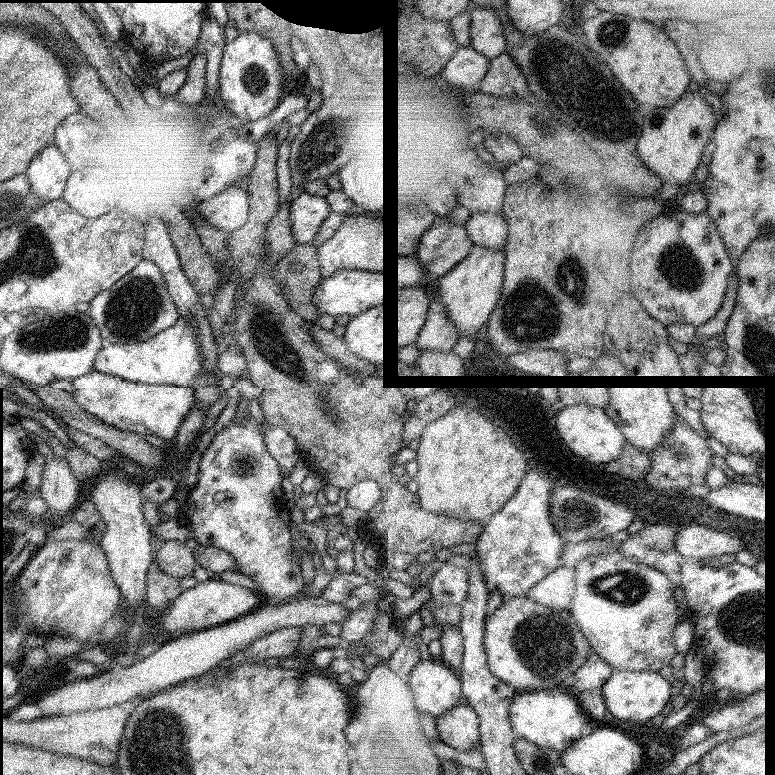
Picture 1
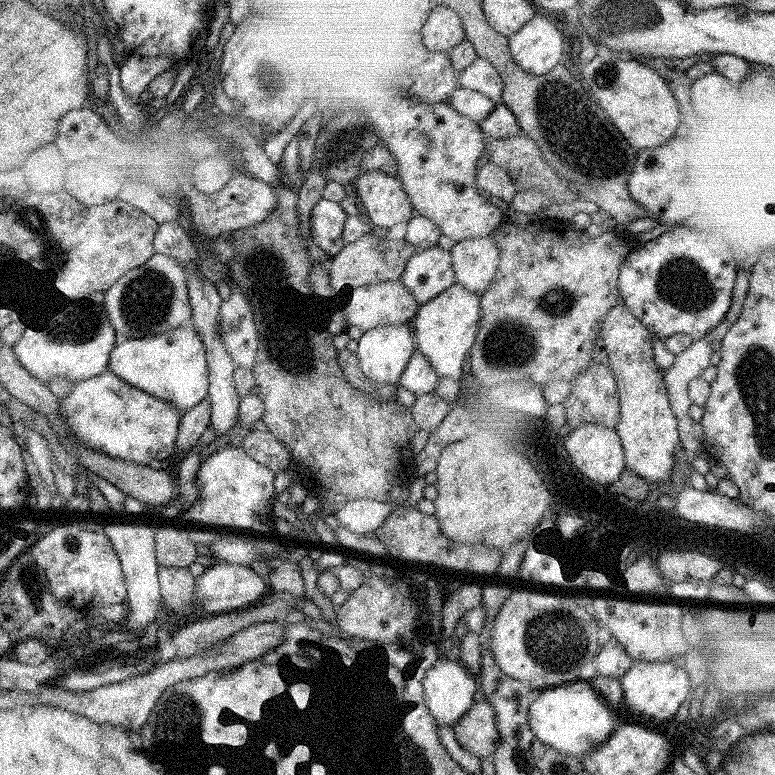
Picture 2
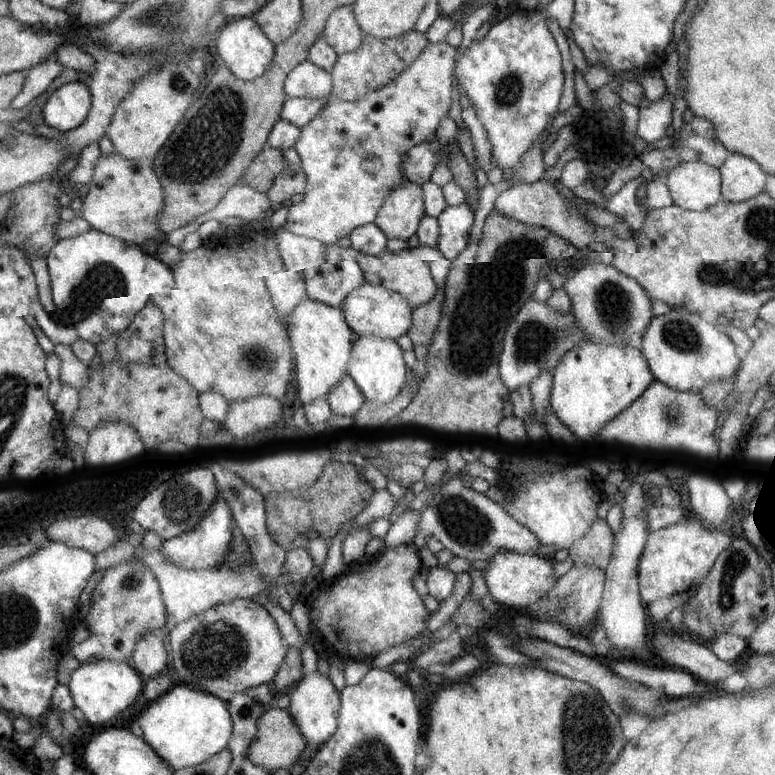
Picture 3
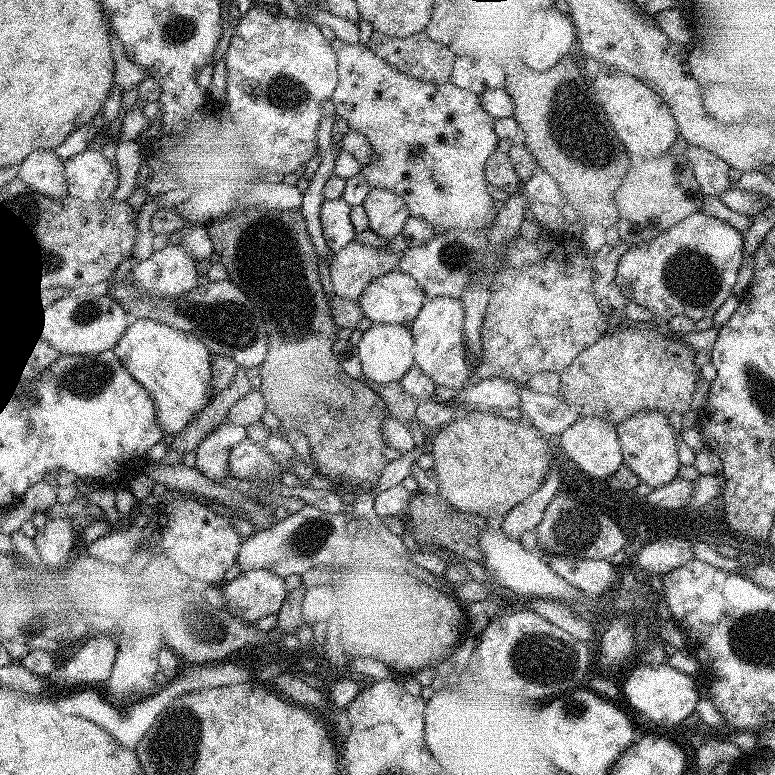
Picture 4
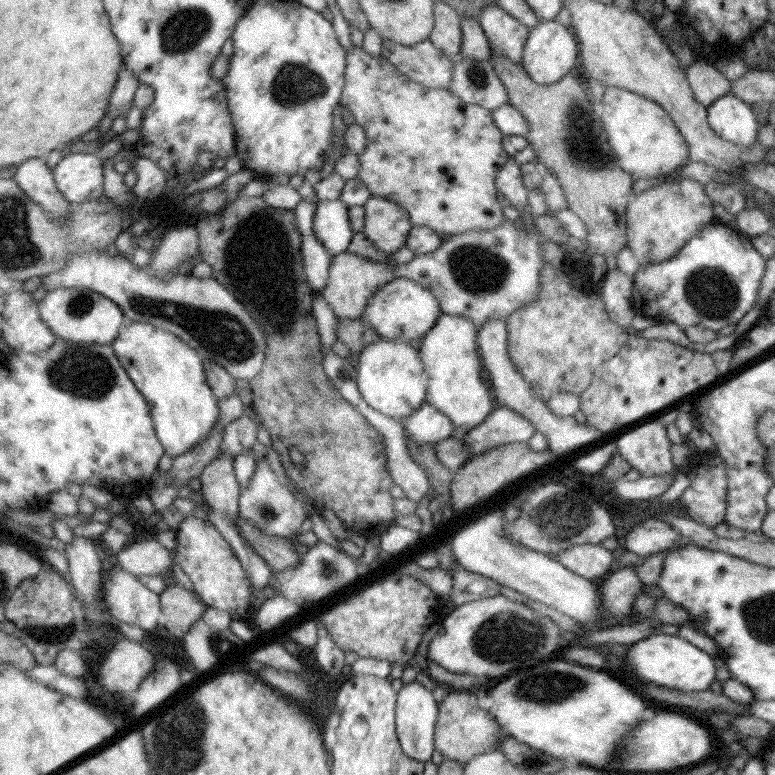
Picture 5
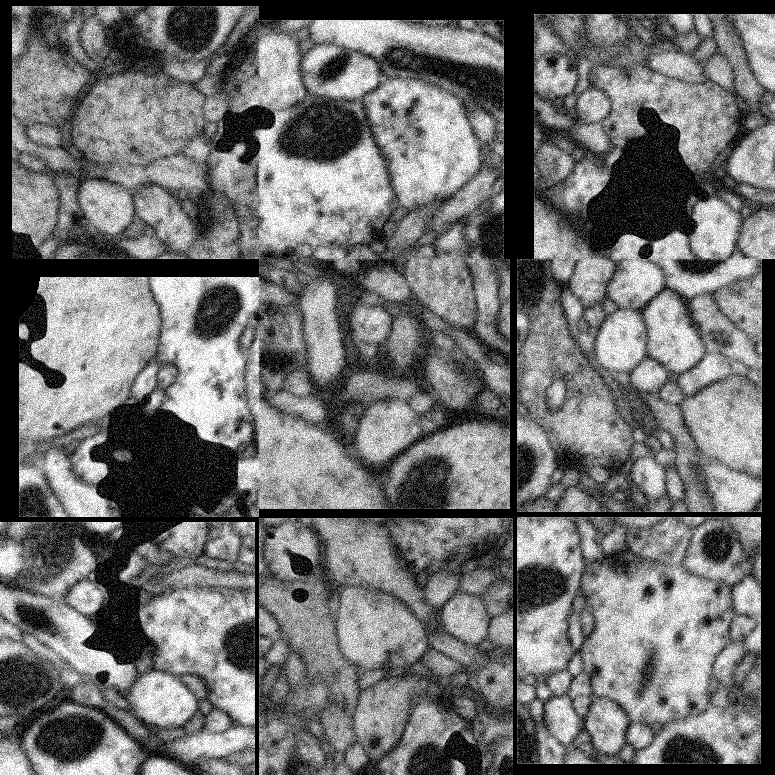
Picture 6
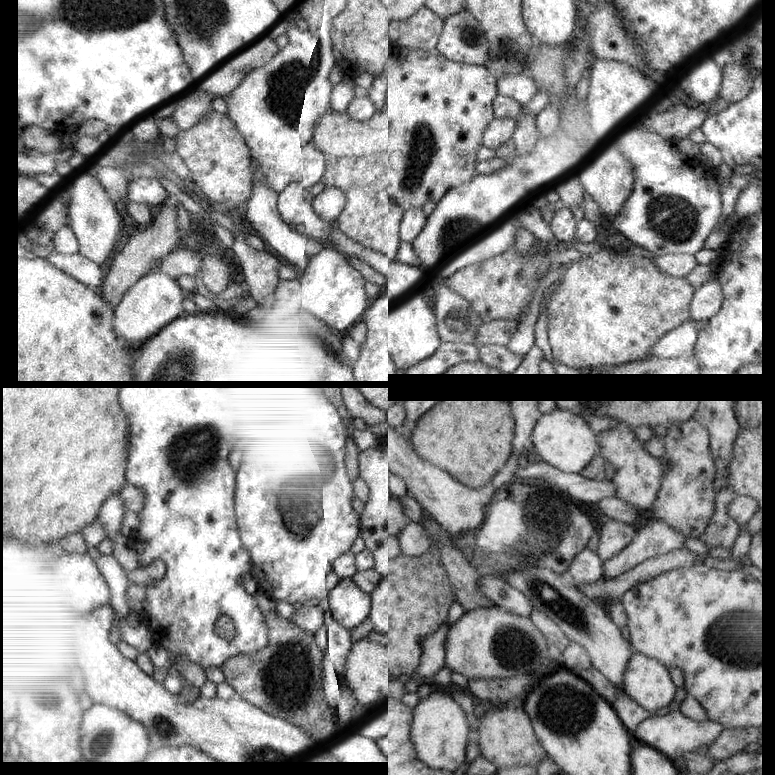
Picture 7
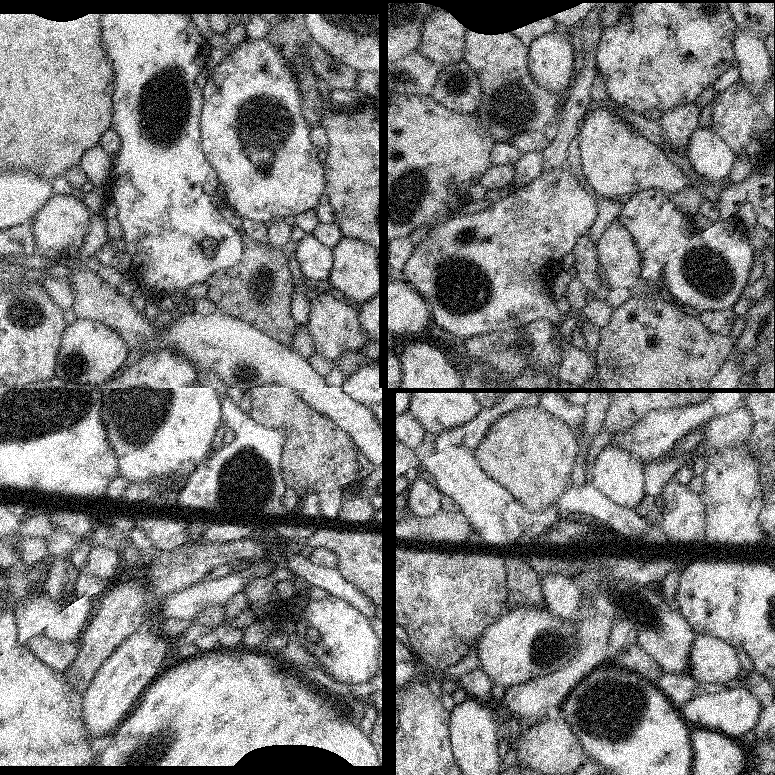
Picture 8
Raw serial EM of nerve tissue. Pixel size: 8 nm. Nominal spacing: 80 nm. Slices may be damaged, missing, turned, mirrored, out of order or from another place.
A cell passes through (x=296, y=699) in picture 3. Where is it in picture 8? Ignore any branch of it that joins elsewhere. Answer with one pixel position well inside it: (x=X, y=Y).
(x=473, y=741)

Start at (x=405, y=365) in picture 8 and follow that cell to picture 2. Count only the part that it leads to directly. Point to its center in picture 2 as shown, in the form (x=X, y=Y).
(x=446, y=329)

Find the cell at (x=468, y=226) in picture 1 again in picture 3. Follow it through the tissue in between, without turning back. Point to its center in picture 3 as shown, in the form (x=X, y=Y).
(x=305, y=258)

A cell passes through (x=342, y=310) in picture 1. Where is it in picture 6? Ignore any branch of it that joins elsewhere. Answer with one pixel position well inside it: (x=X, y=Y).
(x=637, y=282)

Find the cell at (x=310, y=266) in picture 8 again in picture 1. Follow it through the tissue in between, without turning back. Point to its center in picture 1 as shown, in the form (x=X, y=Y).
(x=310, y=212)

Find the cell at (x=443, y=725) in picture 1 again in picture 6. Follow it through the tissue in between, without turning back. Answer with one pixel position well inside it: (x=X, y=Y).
(x=771, y=237)

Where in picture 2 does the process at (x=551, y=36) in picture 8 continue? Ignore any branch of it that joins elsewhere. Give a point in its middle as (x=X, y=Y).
(x=537, y=47)

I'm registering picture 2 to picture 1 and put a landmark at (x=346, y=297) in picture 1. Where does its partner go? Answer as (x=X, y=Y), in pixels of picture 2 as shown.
(x=359, y=310)

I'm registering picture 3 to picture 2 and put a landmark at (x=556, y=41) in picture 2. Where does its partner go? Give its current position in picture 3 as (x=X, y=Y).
(x=230, y=46)

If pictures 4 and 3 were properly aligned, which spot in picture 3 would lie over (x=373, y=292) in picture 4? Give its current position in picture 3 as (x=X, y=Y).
(x=390, y=306)

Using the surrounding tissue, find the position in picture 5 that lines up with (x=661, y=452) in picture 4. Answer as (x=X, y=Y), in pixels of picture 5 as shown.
(x=655, y=437)

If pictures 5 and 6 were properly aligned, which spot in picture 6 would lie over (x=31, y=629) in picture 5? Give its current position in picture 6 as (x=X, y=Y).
(x=261, y=354)

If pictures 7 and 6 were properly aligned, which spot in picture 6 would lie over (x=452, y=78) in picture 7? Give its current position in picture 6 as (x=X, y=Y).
(x=691, y=594)

